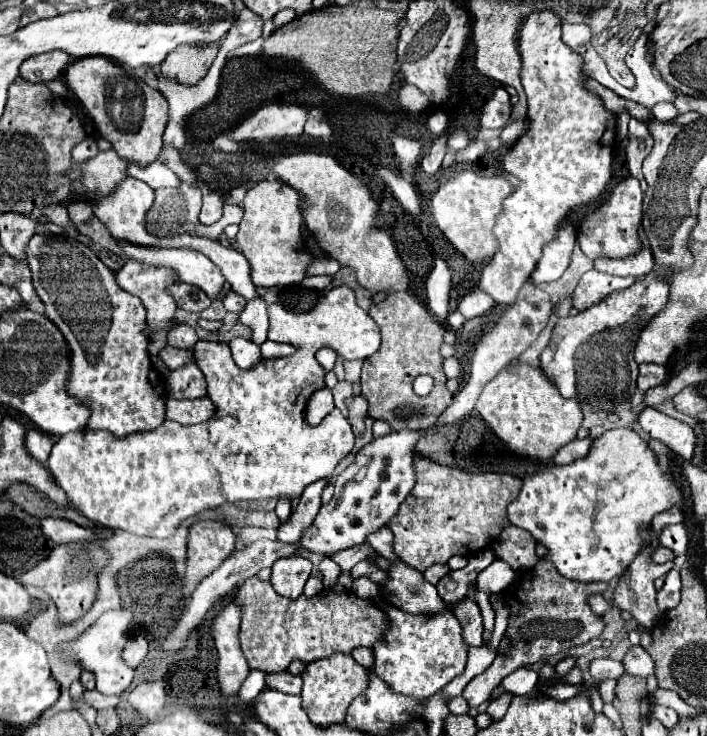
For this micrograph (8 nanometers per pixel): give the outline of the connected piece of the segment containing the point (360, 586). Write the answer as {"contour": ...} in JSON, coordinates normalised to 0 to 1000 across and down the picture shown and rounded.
{"contour":[[[516,783],[499,788],[499,799],[496,802],[513,815],[533,815],[536,813],[536,796],[530,791],[525,791],[522,785],[516,785]]]}

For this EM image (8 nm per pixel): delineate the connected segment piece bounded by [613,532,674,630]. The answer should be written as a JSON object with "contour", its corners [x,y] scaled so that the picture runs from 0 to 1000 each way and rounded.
{"contour":[[[921,723],[912,728],[912,739],[915,739],[915,742],[909,742],[909,747],[904,750],[904,755],[901,755],[901,758],[890,766],[890,772],[881,777],[878,791],[876,791],[873,802],[870,802],[867,821],[870,821],[870,823],[876,823],[878,829],[893,832],[893,834],[895,834],[895,840],[898,840],[907,851],[915,851],[915,853],[921,856],[921,853],[926,851],[929,840],[932,840],[932,826],[929,826],[929,815],[926,815],[929,802],[926,802],[924,791],[926,791],[926,785],[941,783],[941,780],[952,772],[953,764],[946,762],[939,766],[924,766],[924,764],[918,764],[921,750],[924,750],[924,747],[926,747],[926,742],[929,742],[929,734],[926,734],[926,728],[924,728]]]}

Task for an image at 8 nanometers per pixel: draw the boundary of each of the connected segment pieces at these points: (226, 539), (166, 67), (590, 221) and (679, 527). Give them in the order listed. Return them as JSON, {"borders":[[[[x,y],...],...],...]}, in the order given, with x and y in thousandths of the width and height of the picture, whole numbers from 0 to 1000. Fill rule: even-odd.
{"borders":[[[[301,707],[273,712],[267,720],[267,761],[262,777],[262,799],[276,802],[276,796],[330,750],[332,723],[327,717]]],[[[313,57],[304,63],[256,63],[245,68],[225,90],[233,103],[250,106],[256,114],[279,114],[301,87]]],[[[884,242],[878,245],[859,266],[859,272],[847,280],[830,288],[819,307],[816,329],[830,351],[887,351],[904,342],[907,326],[904,326],[904,307],[907,307],[907,274],[909,261],[901,242]]],[[[952,712],[938,717],[935,723],[935,739],[949,745],[960,758],[969,758],[975,750],[975,734],[977,734],[977,723],[972,720],[972,715],[966,712]]]]}

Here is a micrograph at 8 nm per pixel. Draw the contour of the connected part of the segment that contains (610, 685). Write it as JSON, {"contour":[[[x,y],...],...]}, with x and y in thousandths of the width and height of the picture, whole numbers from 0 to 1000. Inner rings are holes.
{"contour":[[[853,924],[850,929],[847,929],[847,943],[850,943],[850,948],[853,948],[853,954],[859,954],[859,957],[864,957],[867,951],[870,951],[870,924]]]}

